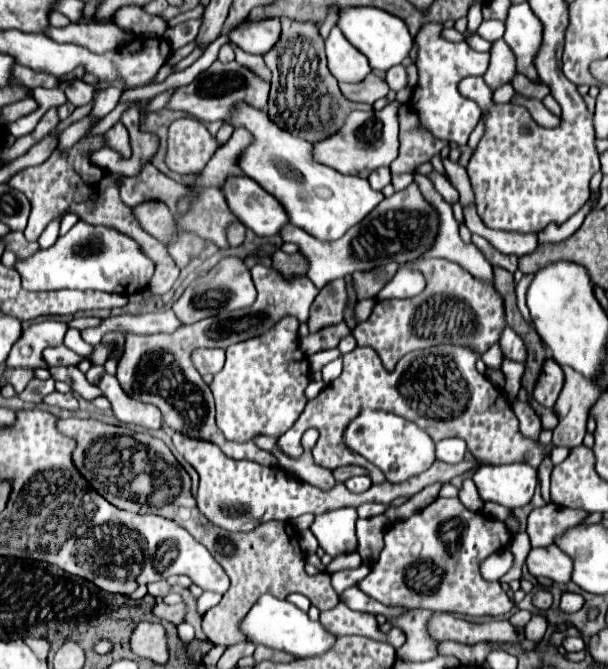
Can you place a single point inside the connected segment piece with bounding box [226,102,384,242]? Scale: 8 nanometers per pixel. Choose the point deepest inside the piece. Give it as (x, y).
(316, 198)

